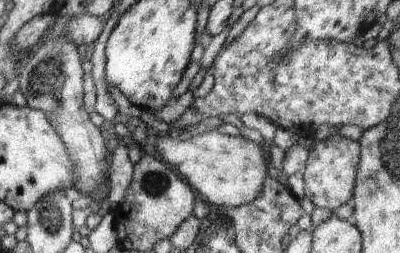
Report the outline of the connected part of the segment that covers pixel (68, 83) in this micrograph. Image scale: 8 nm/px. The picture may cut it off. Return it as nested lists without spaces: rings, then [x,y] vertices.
[[[62,37],[56,38],[41,45],[20,69],[18,90],[26,97],[29,108],[45,113],[60,136],[73,163],[73,186],[81,195],[92,198],[91,207],[95,209],[109,195],[109,157],[100,128],[90,120],[84,107],[82,63],[77,45]]]

